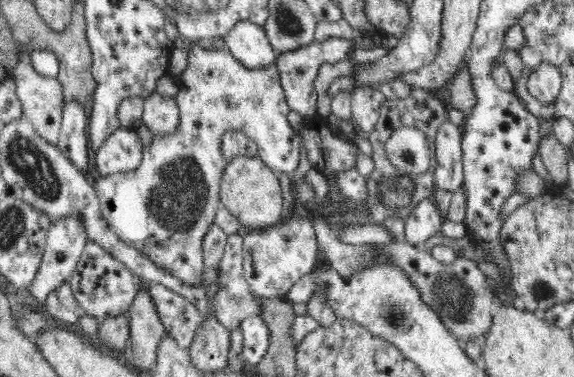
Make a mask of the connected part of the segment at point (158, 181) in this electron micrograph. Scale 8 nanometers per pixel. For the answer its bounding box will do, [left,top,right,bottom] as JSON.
[94,45,301,289]

